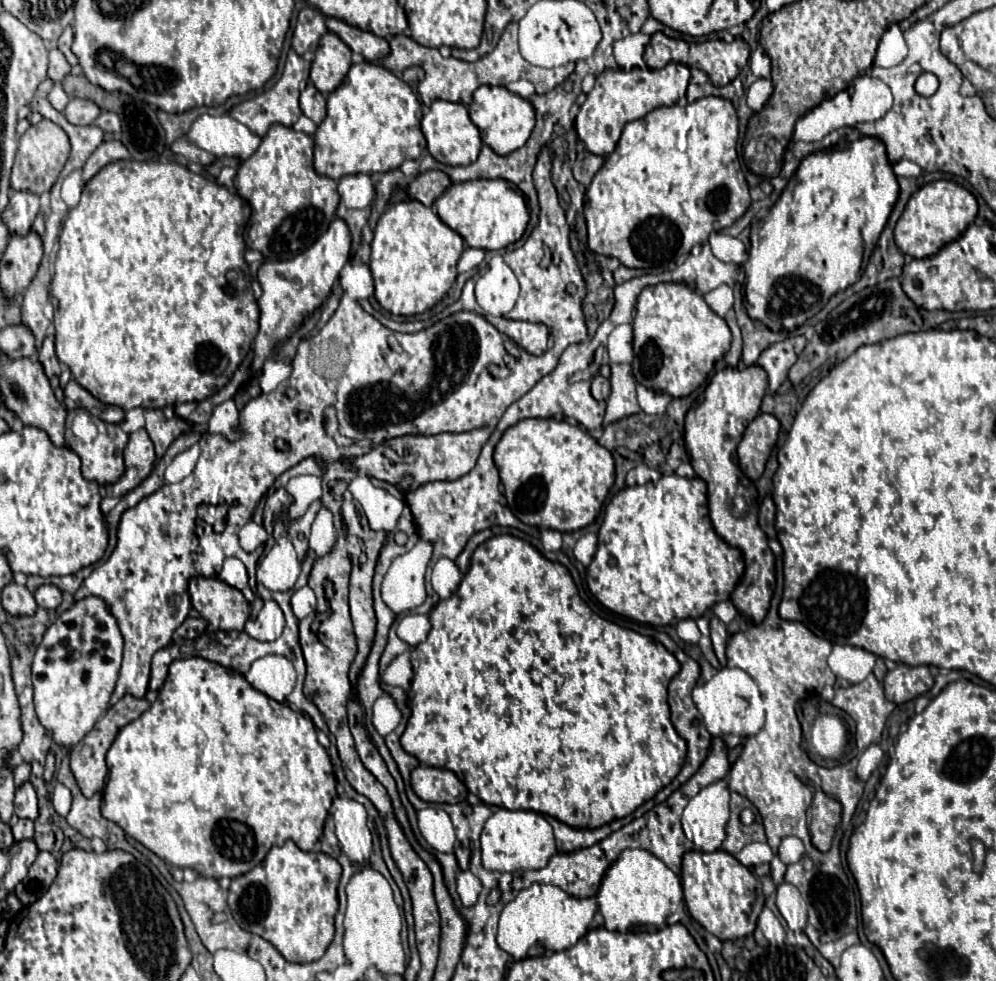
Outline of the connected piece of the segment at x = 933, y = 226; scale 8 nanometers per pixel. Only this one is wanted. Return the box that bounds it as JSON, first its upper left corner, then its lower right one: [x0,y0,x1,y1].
[895,180,977,258]

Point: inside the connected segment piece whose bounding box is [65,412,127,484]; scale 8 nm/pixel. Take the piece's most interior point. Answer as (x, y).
(102, 458)

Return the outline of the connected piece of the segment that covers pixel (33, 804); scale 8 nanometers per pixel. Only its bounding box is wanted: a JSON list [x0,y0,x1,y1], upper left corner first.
[15,782,37,820]

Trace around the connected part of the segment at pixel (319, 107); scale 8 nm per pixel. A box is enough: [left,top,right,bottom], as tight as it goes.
[301,82,327,124]

